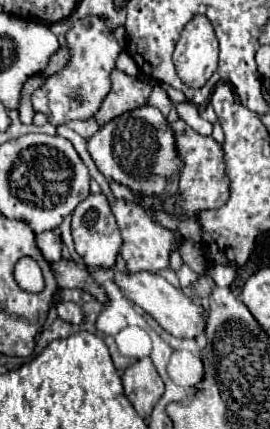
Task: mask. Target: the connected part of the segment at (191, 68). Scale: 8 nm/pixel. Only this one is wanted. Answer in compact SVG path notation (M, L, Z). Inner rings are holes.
M194 16L174 50L178 76L190 88L202 88L218 68L218 40L206 16Z

